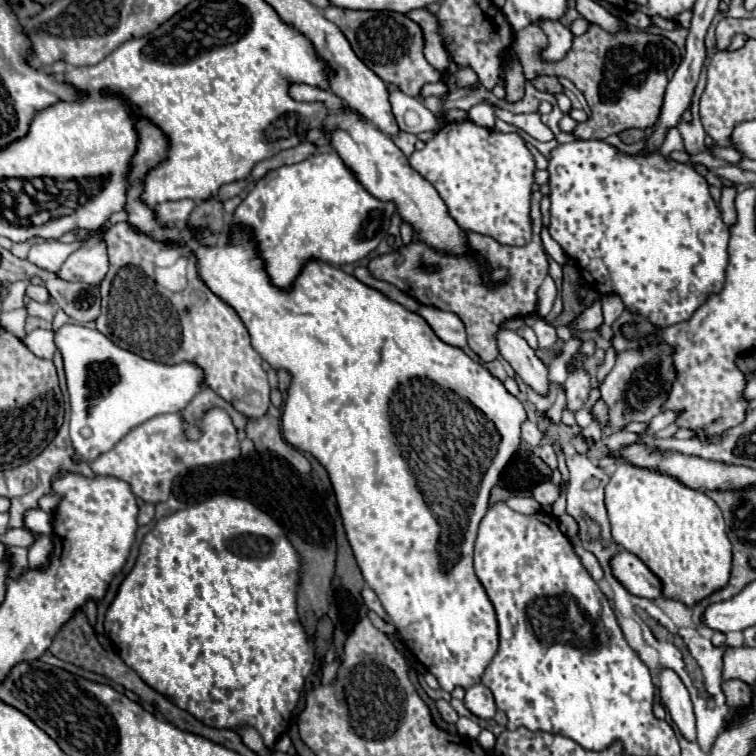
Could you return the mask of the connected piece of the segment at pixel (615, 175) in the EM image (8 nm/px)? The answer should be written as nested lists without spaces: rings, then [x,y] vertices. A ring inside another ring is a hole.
[[[572,141],[572,143],[564,143],[564,145],[558,145],[556,149],[552,149],[552,153],[548,157],[548,175],[550,175],[548,187],[550,187],[550,203],[552,203],[550,205],[550,235],[564,249],[568,259],[572,259],[580,265],[578,267],[580,275],[588,281],[588,285],[592,285],[592,289],[596,293],[600,293],[600,295],[616,293],[622,297],[624,305],[630,311],[644,315],[652,325],[668,327],[668,325],[682,323],[682,321],[690,319],[692,313],[704,303],[704,299],[710,293],[720,291],[720,287],[724,285],[724,271],[728,265],[726,249],[728,249],[728,237],[730,237],[728,227],[722,223],[720,211],[710,197],[706,179],[702,175],[698,175],[690,165],[676,163],[658,151],[628,155],[628,153],[622,153],[614,145],[608,145],[606,141]]]

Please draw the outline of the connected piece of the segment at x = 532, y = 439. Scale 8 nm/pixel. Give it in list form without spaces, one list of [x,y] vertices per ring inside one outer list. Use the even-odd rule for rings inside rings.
[[[528,419],[524,425],[522,425],[522,439],[528,443],[528,445],[532,445],[532,447],[540,447],[540,443],[542,443],[542,431],[538,429],[538,425],[532,421],[532,419]]]

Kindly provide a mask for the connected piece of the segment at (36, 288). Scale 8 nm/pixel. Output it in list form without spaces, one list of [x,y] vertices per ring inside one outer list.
[[[28,285],[28,289],[26,289],[26,295],[28,295],[30,299],[38,301],[38,303],[46,303],[46,301],[50,299],[50,295],[48,295],[48,289],[46,289],[46,287],[42,287],[42,285]]]

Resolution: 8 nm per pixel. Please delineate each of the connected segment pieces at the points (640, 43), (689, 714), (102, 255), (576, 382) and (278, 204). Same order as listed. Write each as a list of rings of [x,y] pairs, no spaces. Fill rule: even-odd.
[[[528,25],[516,33],[514,51],[516,55],[520,51],[526,75],[534,77],[536,67],[538,75],[570,79],[586,95],[592,117],[588,123],[576,127],[580,139],[606,139],[626,129],[650,129],[656,125],[666,85],[680,65],[680,51],[670,39],[638,29],[614,35],[590,25],[588,33],[574,37],[572,51],[560,63],[540,63],[540,47],[544,47],[544,43],[544,31],[538,25]]]
[[[662,667],[658,671],[658,689],[660,689],[662,703],[670,711],[670,717],[678,725],[682,735],[688,741],[696,741],[696,721],[694,721],[692,701],[690,701],[688,689],[684,687],[682,679],[672,669]]]
[[[90,237],[84,245],[72,253],[60,267],[58,275],[66,281],[82,281],[88,285],[100,285],[108,271],[108,257],[104,243],[98,237]]]
[[[576,369],[574,373],[568,375],[566,383],[564,383],[564,389],[566,389],[566,403],[572,411],[580,409],[590,393],[590,377],[586,371],[582,369]]]
[[[336,153],[312,155],[296,165],[284,165],[262,177],[248,197],[238,205],[232,215],[232,227],[250,227],[256,243],[256,251],[264,261],[264,269],[270,283],[282,291],[292,289],[296,277],[302,273],[308,261],[326,261],[330,265],[346,265],[364,259],[382,241],[382,233],[388,231],[394,205],[374,199],[346,169]]]

